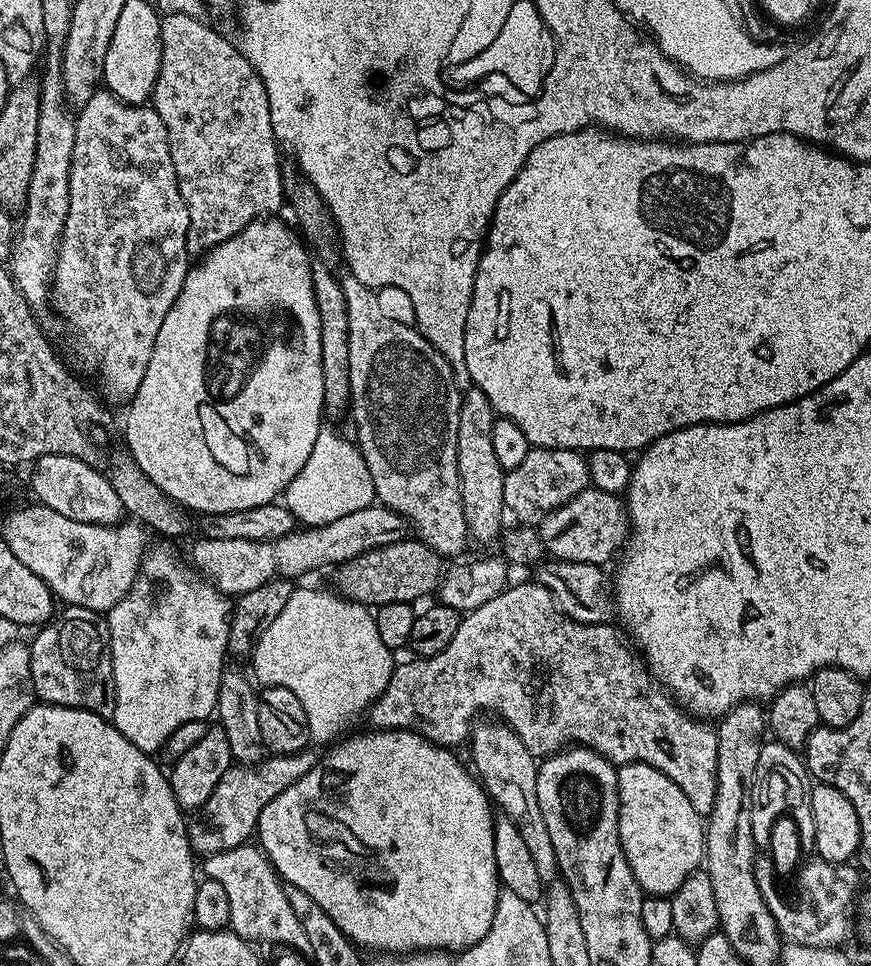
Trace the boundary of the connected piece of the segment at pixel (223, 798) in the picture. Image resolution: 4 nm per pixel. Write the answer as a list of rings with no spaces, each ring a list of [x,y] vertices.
[[[305,750],[292,752],[289,756],[272,754],[261,759],[259,764],[228,768],[226,774],[222,774],[218,786],[214,786],[214,794],[210,794],[210,798],[206,798],[201,808],[195,809],[187,821],[188,841],[193,853],[197,857],[207,858],[249,843],[266,802],[278,798],[282,790],[294,786],[302,774],[316,765],[317,759],[317,753]]]

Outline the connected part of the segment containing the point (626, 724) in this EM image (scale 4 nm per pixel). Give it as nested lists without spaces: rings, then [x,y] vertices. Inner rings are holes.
[[[535,582],[516,585],[513,583],[504,589],[504,592],[498,594],[497,597],[490,599],[490,602],[485,602],[482,606],[478,606],[477,609],[467,613],[461,619],[458,626],[458,634],[454,634],[454,638],[450,638],[450,646],[446,646],[446,650],[442,650],[433,656],[411,658],[412,660],[406,661],[405,664],[400,662],[395,665],[389,684],[382,690],[381,696],[373,701],[370,707],[370,715],[372,714],[371,727],[376,730],[403,728],[409,732],[417,732],[419,736],[424,736],[427,740],[432,741],[433,744],[457,746],[456,744],[462,743],[463,740],[465,743],[469,739],[474,727],[474,721],[477,719],[475,716],[479,712],[497,712],[500,715],[497,717],[507,724],[509,728],[514,729],[518,734],[518,738],[522,738],[526,750],[530,750],[532,756],[547,758],[569,746],[579,746],[594,750],[599,756],[606,758],[611,764],[617,766],[621,764],[649,764],[654,766],[654,770],[666,774],[666,778],[670,778],[670,782],[674,782],[674,786],[678,786],[678,790],[682,790],[682,794],[686,794],[686,798],[690,798],[690,806],[694,806],[694,810],[698,810],[701,814],[711,812],[716,791],[718,790],[718,738],[716,737],[716,728],[713,725],[708,725],[711,723],[684,711],[672,699],[664,685],[649,673],[648,666],[644,663],[643,655],[638,654],[637,649],[626,639],[625,633],[620,630],[615,632],[612,627],[611,623],[583,624],[577,620],[571,620],[566,613],[561,612],[556,607],[550,590],[546,590]]]

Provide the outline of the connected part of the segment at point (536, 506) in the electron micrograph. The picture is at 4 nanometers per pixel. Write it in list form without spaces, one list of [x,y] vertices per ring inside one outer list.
[[[529,447],[526,458],[514,470],[504,473],[504,507],[517,516],[521,525],[539,525],[548,512],[570,502],[570,498],[589,487],[588,462],[570,448]]]

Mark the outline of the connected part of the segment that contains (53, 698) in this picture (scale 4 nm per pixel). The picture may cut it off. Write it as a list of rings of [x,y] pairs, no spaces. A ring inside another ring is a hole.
[[[68,606],[63,610],[64,613],[61,611],[49,620],[30,640],[30,674],[37,697],[46,704],[81,708],[105,718],[111,717],[116,705],[116,683],[112,673],[112,641],[108,638],[107,619],[88,608]]]

